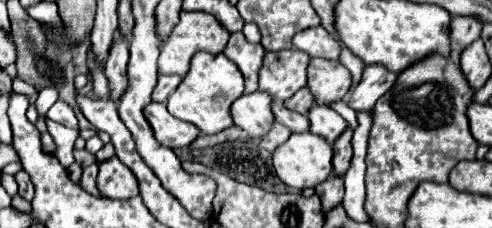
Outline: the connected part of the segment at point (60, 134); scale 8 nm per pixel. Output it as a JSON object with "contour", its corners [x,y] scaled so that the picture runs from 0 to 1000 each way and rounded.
{"contour":[[[93,522],[93,548],[98,548],[98,583],[110,601],[110,627],[114,627],[114,697],[138,741],[146,715],[150,715],[150,680],[146,680],[146,654],[150,654],[150,618],[159,610],[159,575],[150,566],[134,566],[102,522]]]}

